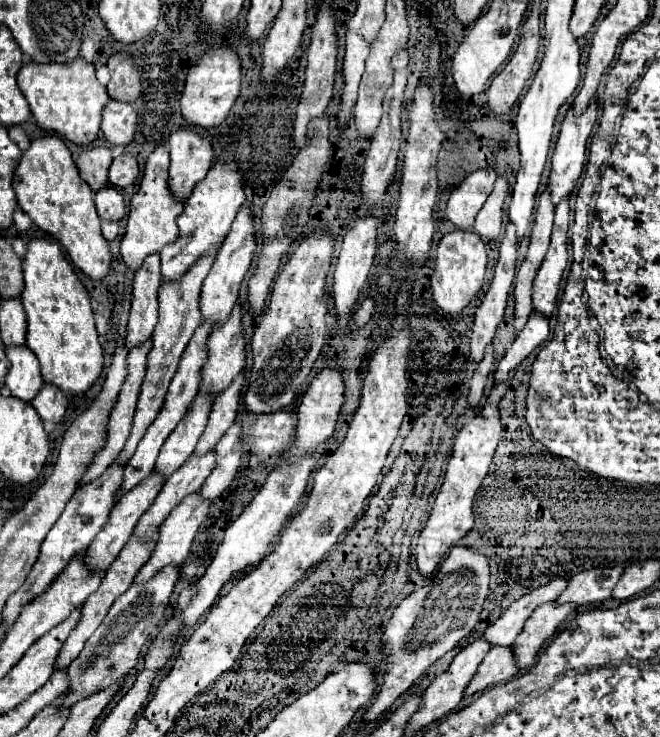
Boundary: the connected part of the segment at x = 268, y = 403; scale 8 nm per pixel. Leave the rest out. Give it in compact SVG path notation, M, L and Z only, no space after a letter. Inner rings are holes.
M330 233L308 235L278 275L268 309L250 343L252 369L244 393L244 409L248 415L268 415L286 409L308 379L328 331L324 279L330 269L332 247Z

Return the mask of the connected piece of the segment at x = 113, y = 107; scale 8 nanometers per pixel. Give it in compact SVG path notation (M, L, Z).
M110 99L102 111L102 133L114 145L126 145L136 131L136 111L130 103Z

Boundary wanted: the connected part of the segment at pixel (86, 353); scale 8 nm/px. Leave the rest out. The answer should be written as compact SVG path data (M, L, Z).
M34 237L28 241L22 267L24 267L24 289L20 299L28 319L26 345L36 353L44 381L60 387L64 393L82 393L90 389L102 373L104 355L102 355L102 345L98 343L98 333L94 327L94 317L90 307L90 295L86 287L76 277L74 267L62 253L62 247L48 237Z

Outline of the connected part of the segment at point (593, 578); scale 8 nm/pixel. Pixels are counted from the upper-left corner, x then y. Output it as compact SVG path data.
M620 565L580 571L570 579L570 585L556 601L558 603L574 603L580 607L580 605L610 599L612 589L616 587L622 573L624 573L624 567L620 567Z

